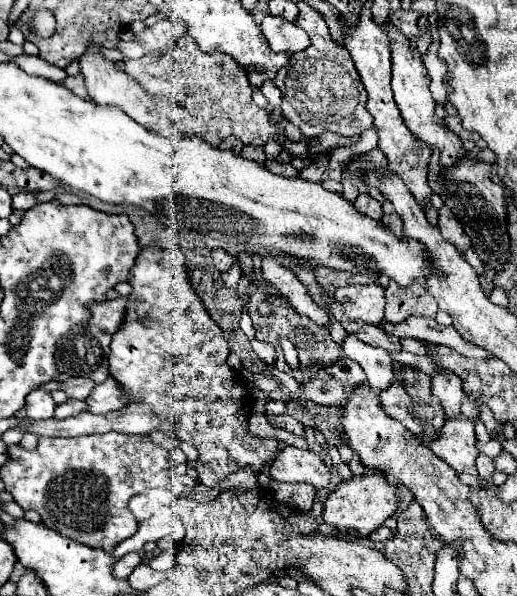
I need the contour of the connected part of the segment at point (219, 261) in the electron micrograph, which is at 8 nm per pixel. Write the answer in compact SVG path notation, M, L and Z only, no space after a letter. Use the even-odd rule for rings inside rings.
M214 249L212 251L212 259L214 259L214 265L220 269L220 271L228 271L230 265L234 263L234 257L230 253L226 253L224 249Z

